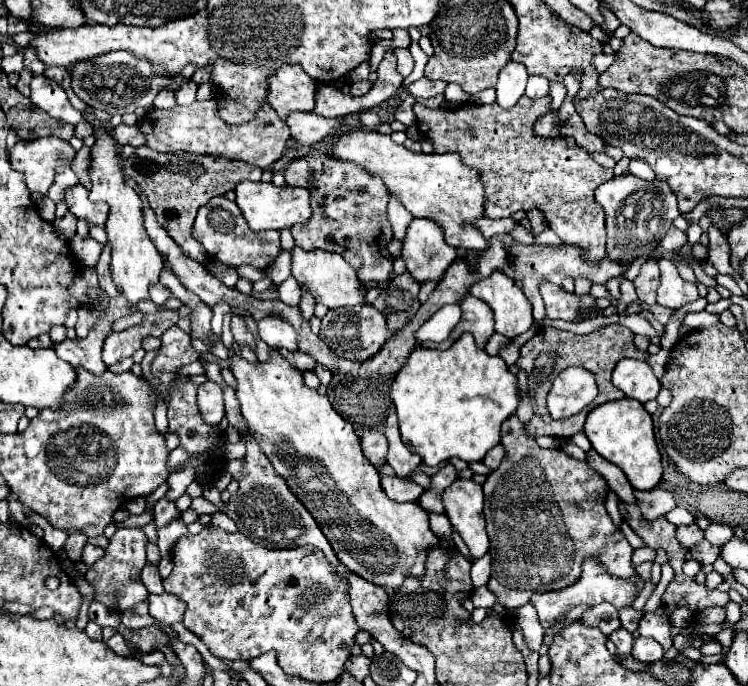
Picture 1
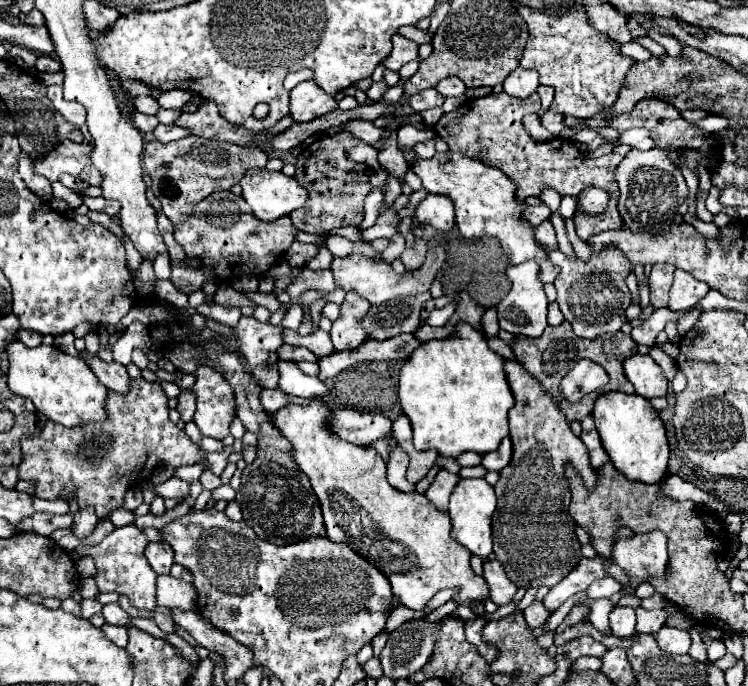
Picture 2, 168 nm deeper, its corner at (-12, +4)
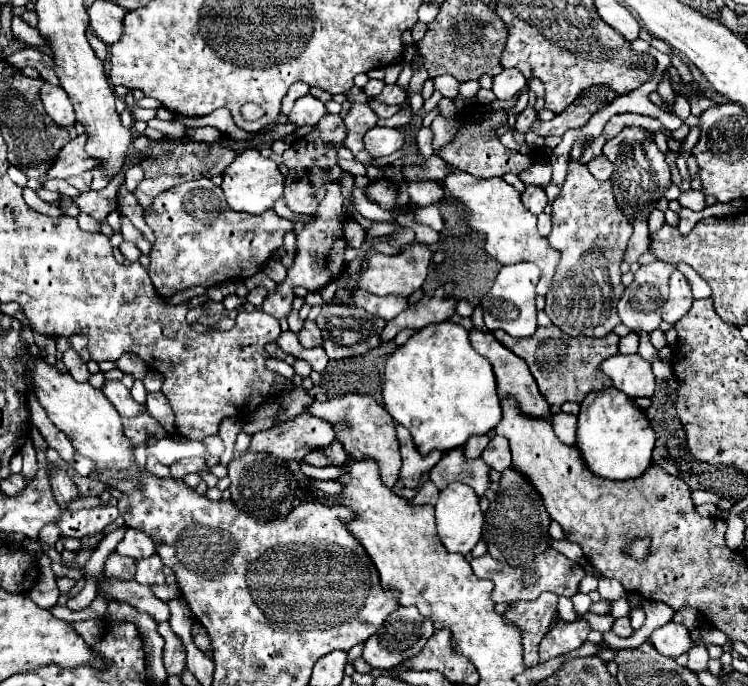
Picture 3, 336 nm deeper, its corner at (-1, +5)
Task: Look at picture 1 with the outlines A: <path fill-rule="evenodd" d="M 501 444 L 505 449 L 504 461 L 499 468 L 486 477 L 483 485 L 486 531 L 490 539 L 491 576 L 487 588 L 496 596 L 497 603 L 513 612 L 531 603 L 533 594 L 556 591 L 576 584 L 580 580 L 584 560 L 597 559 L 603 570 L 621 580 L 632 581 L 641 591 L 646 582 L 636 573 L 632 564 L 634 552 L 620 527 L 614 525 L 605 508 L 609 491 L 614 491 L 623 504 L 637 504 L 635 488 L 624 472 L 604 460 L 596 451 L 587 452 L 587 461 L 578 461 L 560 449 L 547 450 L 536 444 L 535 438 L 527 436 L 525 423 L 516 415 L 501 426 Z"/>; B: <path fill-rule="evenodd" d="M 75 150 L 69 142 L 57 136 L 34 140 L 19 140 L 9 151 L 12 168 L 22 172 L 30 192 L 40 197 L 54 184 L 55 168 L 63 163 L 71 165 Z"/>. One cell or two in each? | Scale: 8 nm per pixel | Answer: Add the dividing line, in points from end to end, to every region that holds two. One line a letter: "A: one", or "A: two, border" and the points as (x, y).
A: two, border (587, 461), (604, 478), (610, 489)
B: one

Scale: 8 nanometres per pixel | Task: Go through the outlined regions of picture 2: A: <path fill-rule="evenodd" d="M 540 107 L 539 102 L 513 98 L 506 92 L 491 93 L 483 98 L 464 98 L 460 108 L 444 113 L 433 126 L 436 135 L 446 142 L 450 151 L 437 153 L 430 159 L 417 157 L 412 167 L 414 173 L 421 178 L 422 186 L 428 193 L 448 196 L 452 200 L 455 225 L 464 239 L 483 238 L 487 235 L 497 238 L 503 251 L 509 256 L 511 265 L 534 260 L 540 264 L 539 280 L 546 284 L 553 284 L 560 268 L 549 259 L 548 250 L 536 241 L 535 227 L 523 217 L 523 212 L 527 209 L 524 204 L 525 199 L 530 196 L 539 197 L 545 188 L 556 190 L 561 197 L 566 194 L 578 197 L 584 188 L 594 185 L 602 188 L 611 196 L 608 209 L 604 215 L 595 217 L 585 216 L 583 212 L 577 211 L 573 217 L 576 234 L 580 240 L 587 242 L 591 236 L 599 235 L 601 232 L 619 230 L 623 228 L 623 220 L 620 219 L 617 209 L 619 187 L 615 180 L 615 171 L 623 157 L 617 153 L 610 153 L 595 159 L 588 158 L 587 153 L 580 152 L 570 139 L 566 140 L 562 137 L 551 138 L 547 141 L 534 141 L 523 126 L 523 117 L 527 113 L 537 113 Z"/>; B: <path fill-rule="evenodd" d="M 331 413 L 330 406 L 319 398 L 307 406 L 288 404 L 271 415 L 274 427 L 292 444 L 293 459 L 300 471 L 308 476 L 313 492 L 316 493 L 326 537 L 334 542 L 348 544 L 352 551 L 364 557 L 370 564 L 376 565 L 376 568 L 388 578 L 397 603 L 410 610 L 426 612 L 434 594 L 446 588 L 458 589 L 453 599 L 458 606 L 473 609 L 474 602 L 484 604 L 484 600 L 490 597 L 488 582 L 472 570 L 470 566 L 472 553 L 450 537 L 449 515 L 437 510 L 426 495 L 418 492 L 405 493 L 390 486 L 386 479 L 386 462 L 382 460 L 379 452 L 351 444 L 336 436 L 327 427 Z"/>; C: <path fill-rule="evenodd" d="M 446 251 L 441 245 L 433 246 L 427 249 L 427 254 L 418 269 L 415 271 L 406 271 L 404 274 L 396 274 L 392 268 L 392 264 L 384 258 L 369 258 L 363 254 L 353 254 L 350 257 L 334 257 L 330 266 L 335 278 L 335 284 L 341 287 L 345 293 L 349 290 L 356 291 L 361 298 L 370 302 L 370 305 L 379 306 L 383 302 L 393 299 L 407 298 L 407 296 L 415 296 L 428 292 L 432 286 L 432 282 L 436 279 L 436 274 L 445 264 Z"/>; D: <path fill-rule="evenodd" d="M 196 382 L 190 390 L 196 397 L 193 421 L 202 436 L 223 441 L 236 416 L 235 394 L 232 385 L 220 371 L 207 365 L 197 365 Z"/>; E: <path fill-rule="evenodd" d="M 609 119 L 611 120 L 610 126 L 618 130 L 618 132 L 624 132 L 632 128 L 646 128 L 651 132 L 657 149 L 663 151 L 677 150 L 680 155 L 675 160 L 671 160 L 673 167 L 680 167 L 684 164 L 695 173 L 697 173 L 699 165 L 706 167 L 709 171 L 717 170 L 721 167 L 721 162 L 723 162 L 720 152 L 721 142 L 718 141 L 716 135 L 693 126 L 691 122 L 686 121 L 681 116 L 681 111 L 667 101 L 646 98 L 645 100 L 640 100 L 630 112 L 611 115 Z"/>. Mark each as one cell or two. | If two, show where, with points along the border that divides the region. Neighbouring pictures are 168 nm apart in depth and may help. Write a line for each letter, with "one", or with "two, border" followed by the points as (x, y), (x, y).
A: two, border (450, 151), (459, 151), (502, 171), (515, 185), (515, 197), (523, 203)
B: one
C: one
D: one
E: one

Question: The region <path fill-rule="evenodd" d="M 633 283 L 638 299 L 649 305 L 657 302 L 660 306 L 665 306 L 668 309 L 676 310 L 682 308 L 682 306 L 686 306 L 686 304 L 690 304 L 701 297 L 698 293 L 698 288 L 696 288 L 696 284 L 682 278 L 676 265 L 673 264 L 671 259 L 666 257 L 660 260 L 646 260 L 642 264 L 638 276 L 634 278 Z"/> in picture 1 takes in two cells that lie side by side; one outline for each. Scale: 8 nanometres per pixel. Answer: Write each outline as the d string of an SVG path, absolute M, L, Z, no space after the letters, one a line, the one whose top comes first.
M664 257L657 261L661 272L657 289L657 303L660 306L676 310L701 297L696 284L682 278L671 259Z
M655 259L646 260L640 268L640 273L633 280L638 299L649 305L656 303L660 277L658 261Z

